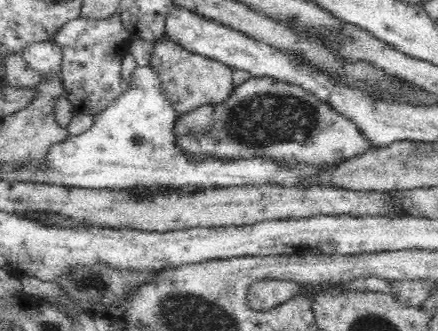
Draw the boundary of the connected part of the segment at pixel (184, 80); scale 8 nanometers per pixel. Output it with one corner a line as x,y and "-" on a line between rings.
168,39
155,42
148,66
155,71
155,78
159,79
159,90
163,91
167,102
179,115
188,114
199,107
222,103
234,89
231,67
197,55

